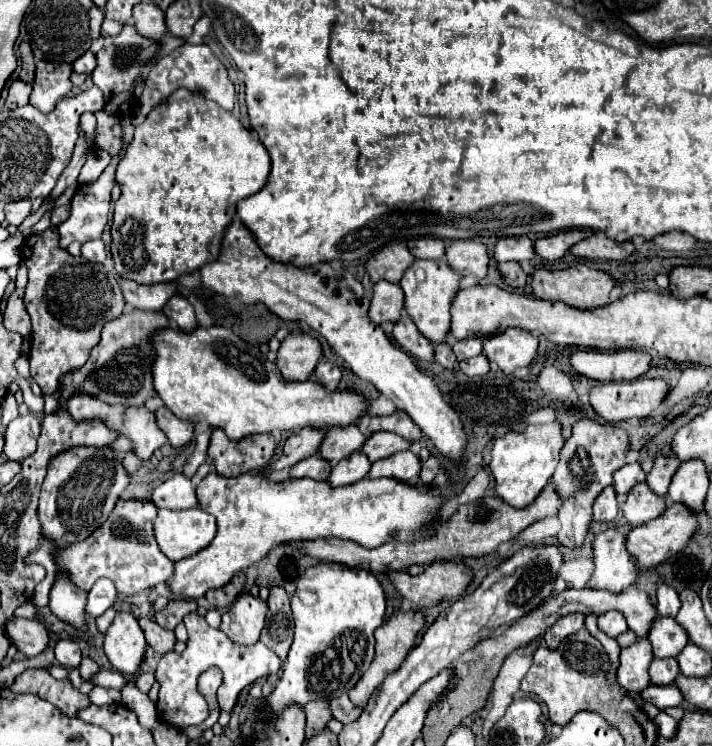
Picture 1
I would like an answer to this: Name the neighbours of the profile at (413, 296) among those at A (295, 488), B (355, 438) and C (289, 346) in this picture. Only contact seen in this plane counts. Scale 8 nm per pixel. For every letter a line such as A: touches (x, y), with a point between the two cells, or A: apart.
A: apart
B: apart
C: apart

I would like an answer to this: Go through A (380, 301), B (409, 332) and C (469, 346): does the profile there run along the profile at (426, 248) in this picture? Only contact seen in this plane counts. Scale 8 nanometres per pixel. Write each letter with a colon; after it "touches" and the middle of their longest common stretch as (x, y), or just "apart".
A: apart
B: apart
C: apart

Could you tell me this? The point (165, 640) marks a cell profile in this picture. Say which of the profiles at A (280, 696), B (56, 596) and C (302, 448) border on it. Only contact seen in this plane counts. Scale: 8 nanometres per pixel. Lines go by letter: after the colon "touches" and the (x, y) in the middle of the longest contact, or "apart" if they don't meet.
A: apart
B: apart
C: apart

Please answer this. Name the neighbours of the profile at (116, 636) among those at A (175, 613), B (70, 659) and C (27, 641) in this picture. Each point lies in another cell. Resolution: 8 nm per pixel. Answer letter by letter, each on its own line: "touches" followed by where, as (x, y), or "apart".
A: apart
B: apart
C: apart

